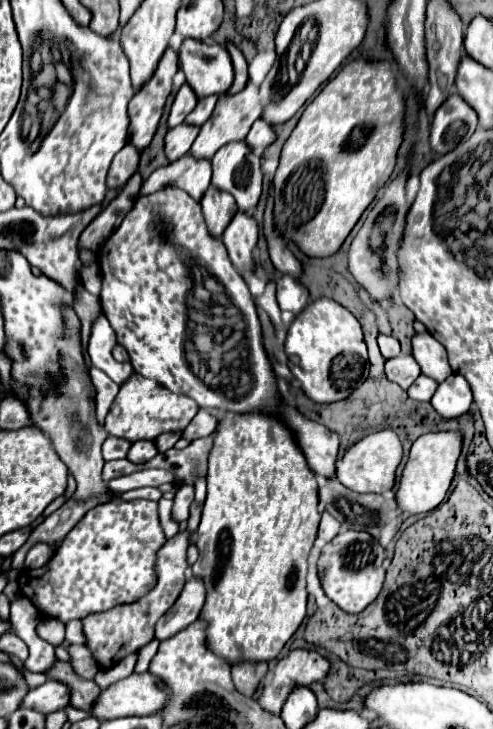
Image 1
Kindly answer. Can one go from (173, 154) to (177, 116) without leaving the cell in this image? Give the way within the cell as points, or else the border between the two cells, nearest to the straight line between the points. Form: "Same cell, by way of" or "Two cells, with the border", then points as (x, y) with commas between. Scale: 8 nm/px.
Two cells, with the border (170, 127), (175, 128), (175, 126), (179, 126), (179, 124), (184, 123)

